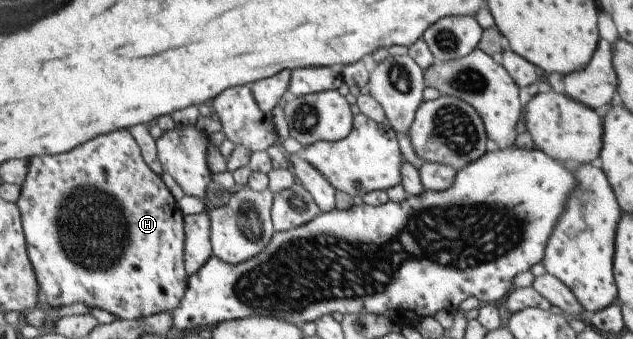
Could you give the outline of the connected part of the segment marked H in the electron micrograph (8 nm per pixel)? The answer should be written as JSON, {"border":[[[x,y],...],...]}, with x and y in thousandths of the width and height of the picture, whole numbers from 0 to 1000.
{"border":[[[180,386],[171,398],[158,398],[136,428],[120,434],[111,451],[98,457],[66,457],[57,469],[47,469],[47,510],[35,543],[33,578],[27,593],[33,631],[36,634],[36,667],[43,705],[44,746],[51,767],[57,811],[62,817],[65,867],[70,867],[70,888],[81,906],[96,909],[98,903],[133,894],[139,906],[166,912],[175,917],[185,938],[216,944],[232,938],[253,920],[272,920],[289,891],[297,858],[300,814],[292,776],[294,670],[292,628],[286,619],[275,575],[269,569],[265,546],[226,466],[224,437],[213,413],[205,386]]]}

